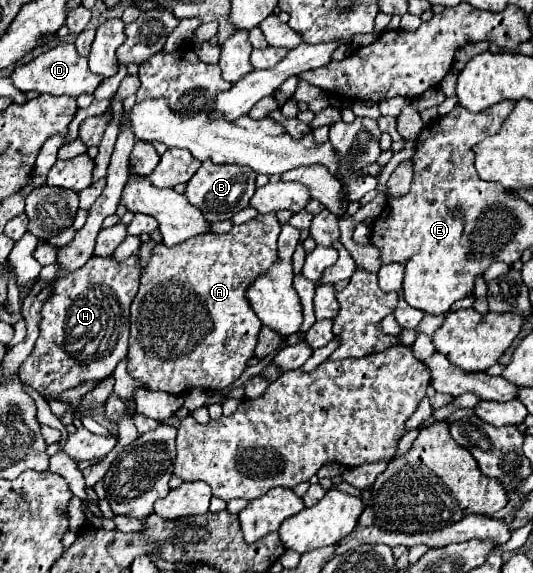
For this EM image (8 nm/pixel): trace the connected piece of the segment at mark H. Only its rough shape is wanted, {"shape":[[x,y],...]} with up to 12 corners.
{"shape":[[138,251],[54,285],[20,379],[60,395],[128,353]]}

